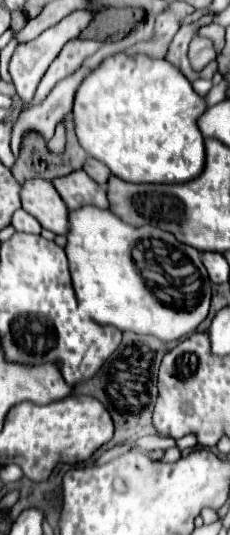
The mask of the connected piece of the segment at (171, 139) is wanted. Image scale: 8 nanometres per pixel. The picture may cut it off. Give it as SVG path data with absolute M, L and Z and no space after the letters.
M124 54L108 56L80 84L74 100L76 134L80 146L96 160L104 162L116 178L132 184L184 184L198 178L204 170L206 148L198 130L198 116L208 110L206 100L194 92L188 78L166 60L148 56L128 58Z

